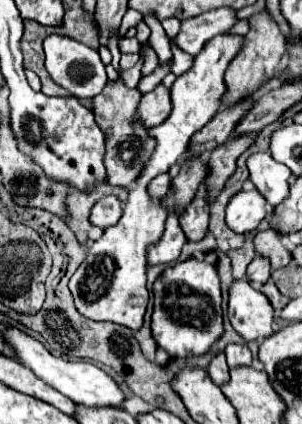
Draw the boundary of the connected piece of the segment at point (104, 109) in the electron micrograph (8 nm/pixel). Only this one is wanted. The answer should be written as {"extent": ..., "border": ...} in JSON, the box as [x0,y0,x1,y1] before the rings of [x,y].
{"extent":[93,78,153,186],"border":[[[121,78],[109,80],[105,90],[93,98],[93,114],[101,130],[105,132],[107,152],[105,152],[105,168],[107,168],[107,182],[113,186],[131,186],[141,174],[141,166],[153,154],[153,138],[149,138],[149,128],[135,120],[137,106],[141,100],[139,88],[127,88]]]}

